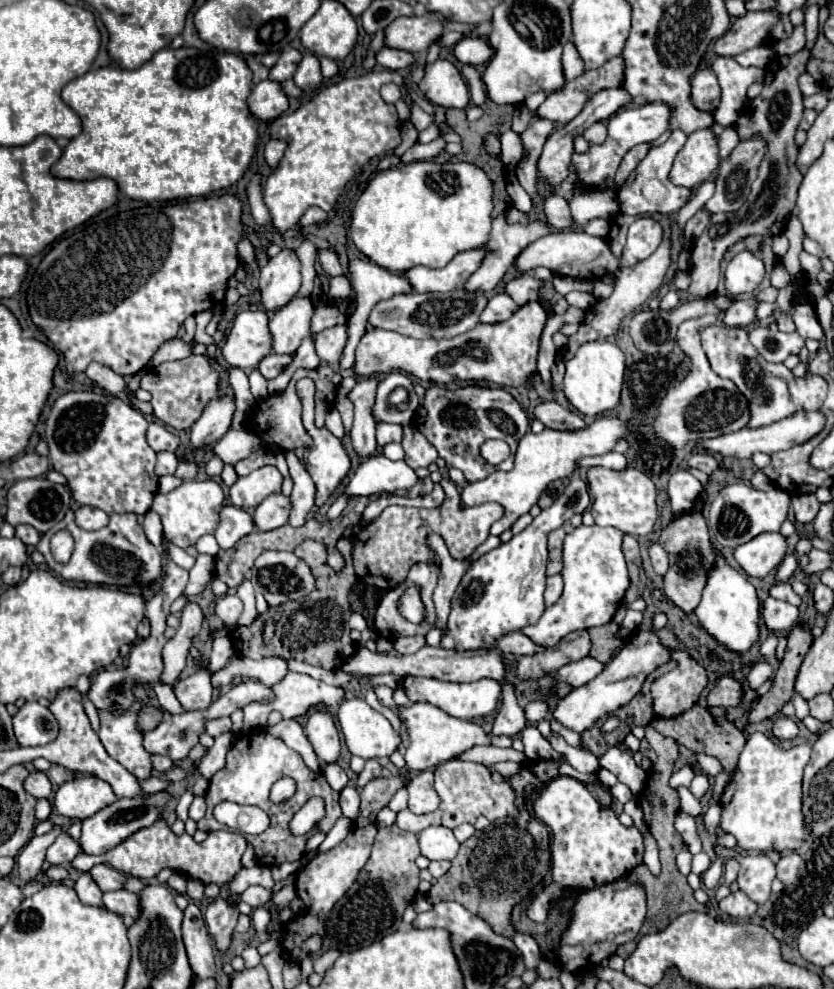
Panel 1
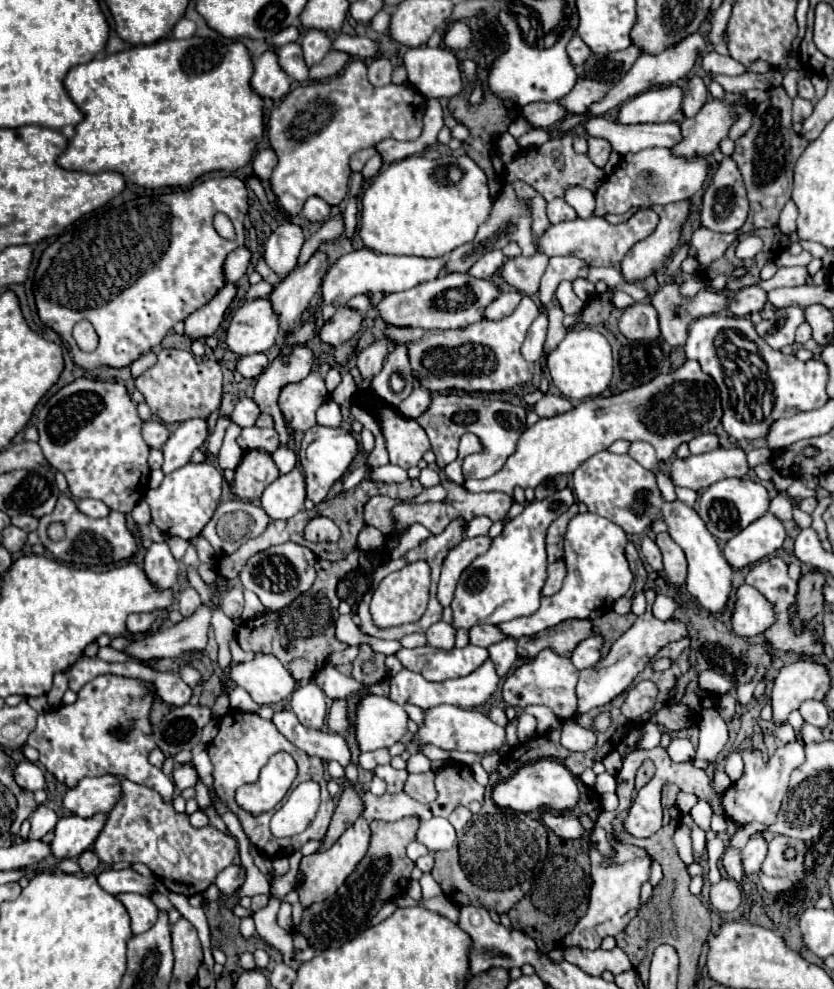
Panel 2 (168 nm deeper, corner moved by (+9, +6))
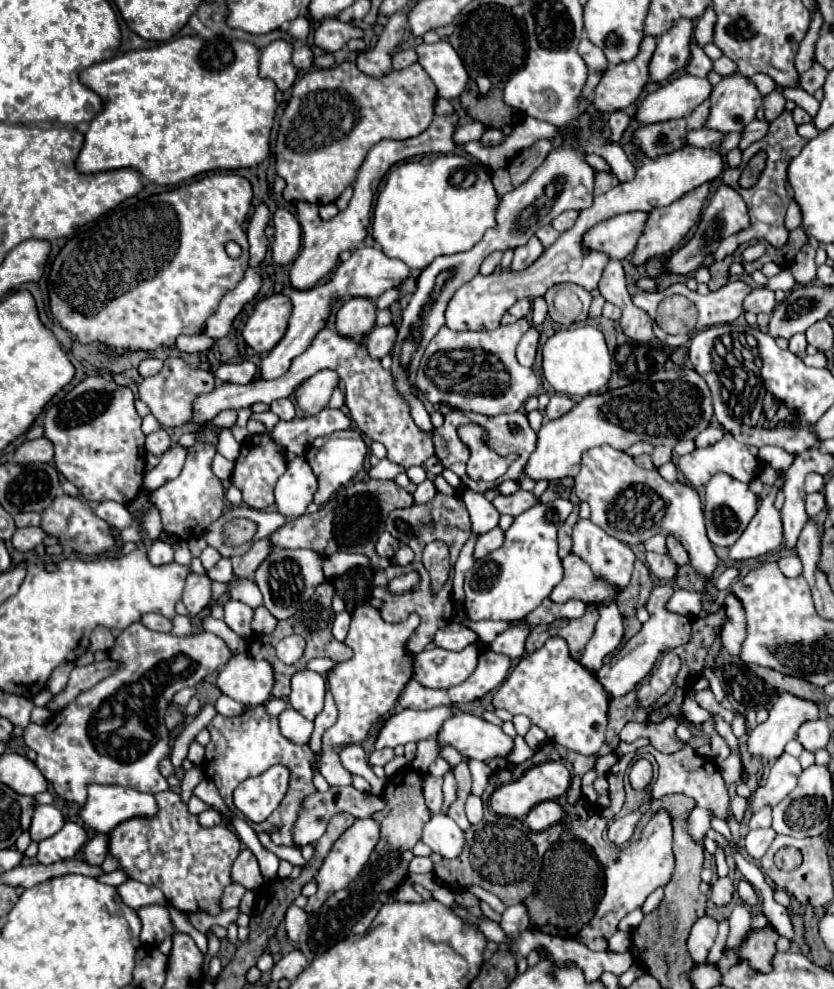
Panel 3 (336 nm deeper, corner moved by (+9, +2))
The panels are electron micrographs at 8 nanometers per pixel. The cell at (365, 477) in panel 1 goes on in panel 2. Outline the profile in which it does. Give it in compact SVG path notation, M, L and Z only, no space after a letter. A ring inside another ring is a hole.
M387 464L387 466L375 468L369 474L369 480L375 480L375 482L405 482L407 480L407 471L393 466L393 464Z

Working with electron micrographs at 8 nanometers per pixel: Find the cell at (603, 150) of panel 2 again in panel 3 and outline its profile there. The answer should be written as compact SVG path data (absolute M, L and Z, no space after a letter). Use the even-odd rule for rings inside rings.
M595 172L595 196L599 196L601 192L607 192L609 188L617 186L619 180L615 178L615 174L611 172Z

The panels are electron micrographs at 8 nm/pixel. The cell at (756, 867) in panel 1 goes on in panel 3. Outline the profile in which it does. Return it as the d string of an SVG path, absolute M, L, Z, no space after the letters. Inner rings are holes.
M773 828L751 830L751 832L747 834L747 838L745 838L745 850L747 850L747 854L749 854L751 858L755 858L755 860L761 860L763 854L767 852L767 848L771 846L771 842L773 842L775 836L777 836L777 834L773 832Z

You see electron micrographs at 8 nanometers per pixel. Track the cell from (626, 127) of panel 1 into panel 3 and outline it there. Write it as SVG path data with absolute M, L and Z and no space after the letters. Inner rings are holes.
M683 74L647 94L635 112L635 120L639 124L657 124L689 116L697 104L709 98L709 92L711 84L707 78Z

